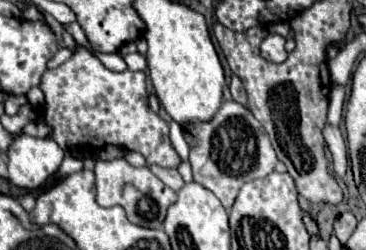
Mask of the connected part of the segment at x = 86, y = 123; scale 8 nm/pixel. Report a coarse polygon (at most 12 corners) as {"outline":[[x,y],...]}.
{"outline":[[74,55],[40,79],[62,149],[180,165],[142,71]]}

